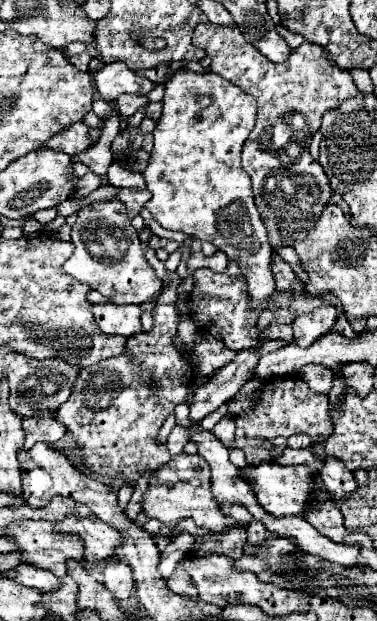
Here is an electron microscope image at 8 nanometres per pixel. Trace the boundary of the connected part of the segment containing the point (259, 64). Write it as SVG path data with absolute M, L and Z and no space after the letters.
M206 22L206 24L196 26L192 44L200 46L206 52L206 56L210 56L210 60L212 60L210 72L220 74L234 86L256 96L258 116L256 116L256 126L242 148L242 168L252 178L256 208L262 216L262 222L266 224L270 246L272 246L274 254L278 254L278 248L294 246L296 242L304 240L304 236L308 236L308 232L316 226L320 212L326 208L326 204L330 200L328 178L326 178L322 166L312 160L308 142L310 142L310 136L314 136L314 132L320 128L324 112L338 108L342 104L342 100L348 100L358 94L356 84L352 82L348 70L342 70L342 68L330 64L324 56L324 50L320 46L308 44L308 42L304 42L296 50L292 50L292 54L286 62L276 64L276 62L270 62L260 52L256 52L256 48L252 48L252 44L248 44L244 40L244 36L240 34L240 30L236 26L218 26L218 24Z

